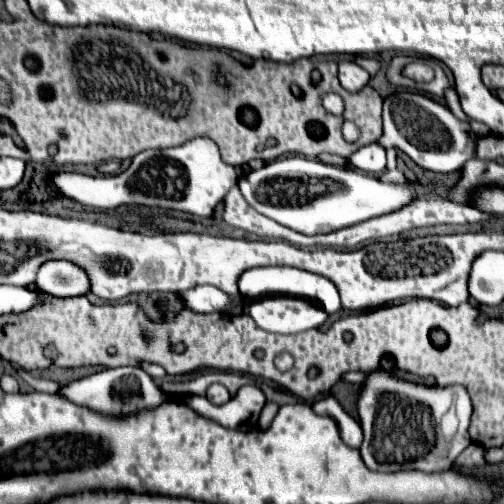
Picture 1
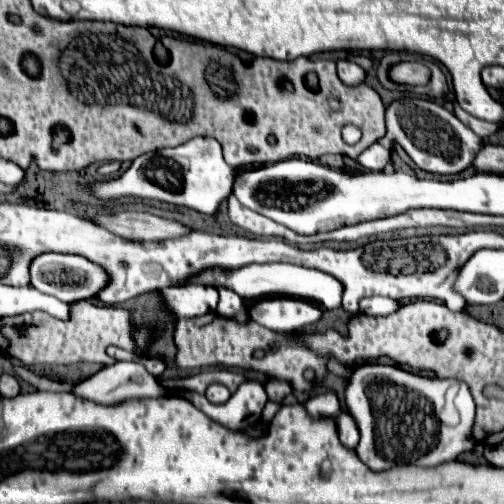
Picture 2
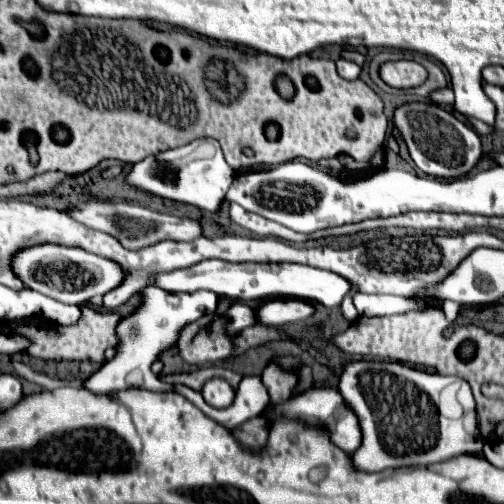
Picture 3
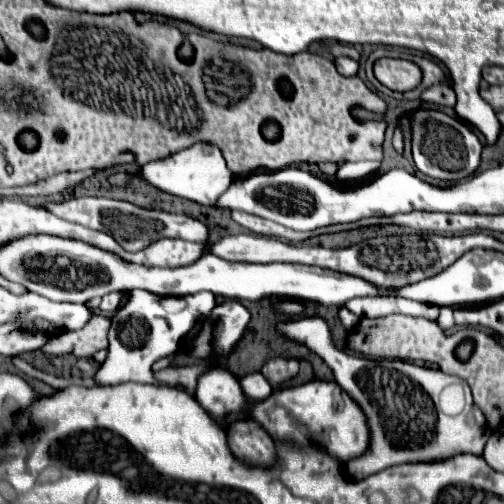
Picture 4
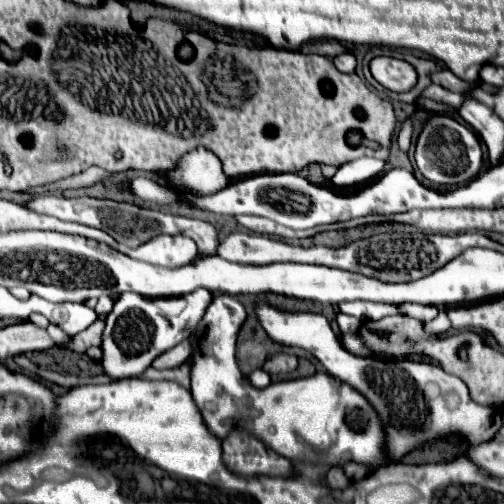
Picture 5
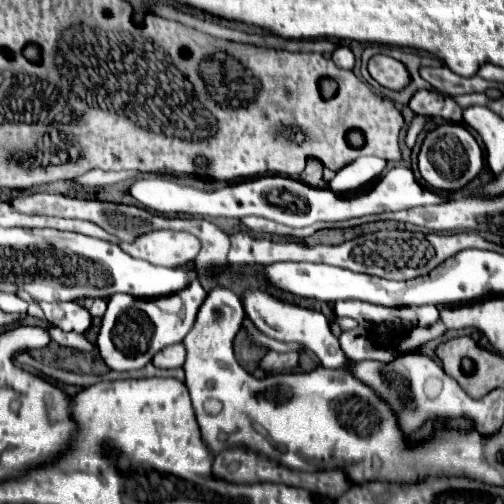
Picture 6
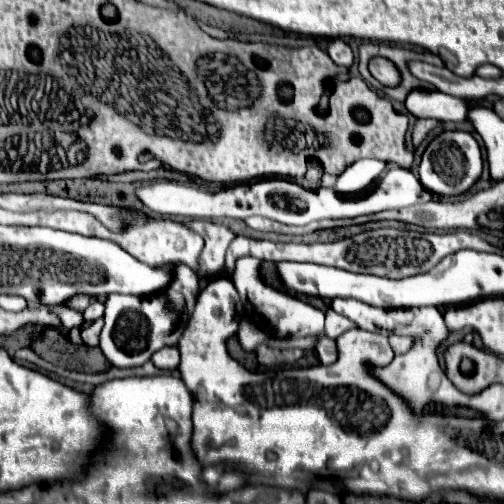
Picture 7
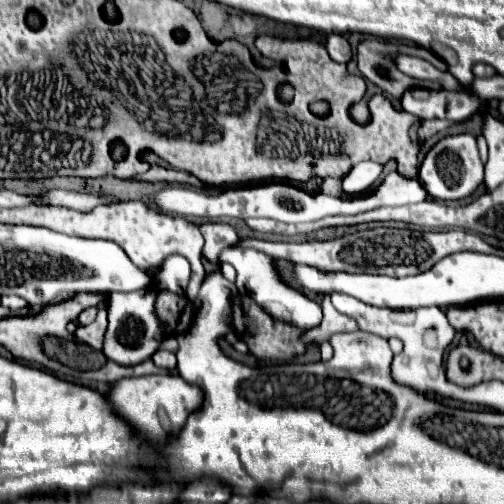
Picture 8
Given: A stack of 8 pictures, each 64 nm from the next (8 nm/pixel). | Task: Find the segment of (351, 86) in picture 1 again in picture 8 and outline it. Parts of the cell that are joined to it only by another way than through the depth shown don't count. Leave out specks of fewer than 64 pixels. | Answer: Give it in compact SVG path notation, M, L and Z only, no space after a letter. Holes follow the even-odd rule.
M328 36L326 40L326 50L330 54L330 58L334 62L340 62L340 64L348 64L350 58L352 58L352 52L350 52L350 44L344 36Z

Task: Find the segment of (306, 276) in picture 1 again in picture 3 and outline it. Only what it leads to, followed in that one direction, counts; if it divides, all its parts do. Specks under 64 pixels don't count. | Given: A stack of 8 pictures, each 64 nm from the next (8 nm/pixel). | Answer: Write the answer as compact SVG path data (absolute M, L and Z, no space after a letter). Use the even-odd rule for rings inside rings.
M204 260L196 268L186 268L180 272L166 272L156 278L156 286L170 292L194 292L194 290L212 290L216 294L226 294L236 300L264 300L270 296L302 298L310 302L320 302L328 308L340 306L342 298L348 294L348 280L336 276L328 270L318 270L302 264L228 264L220 260Z

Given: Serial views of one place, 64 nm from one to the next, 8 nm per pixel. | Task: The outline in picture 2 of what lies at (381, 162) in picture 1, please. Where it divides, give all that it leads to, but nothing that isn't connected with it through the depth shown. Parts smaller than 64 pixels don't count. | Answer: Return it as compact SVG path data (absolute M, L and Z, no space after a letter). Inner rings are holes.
M378 142L372 144L372 146L368 146L368 148L356 158L356 162L358 162L362 168L370 170L370 172L380 172L380 170L384 170L386 160L388 160L388 150L382 148Z

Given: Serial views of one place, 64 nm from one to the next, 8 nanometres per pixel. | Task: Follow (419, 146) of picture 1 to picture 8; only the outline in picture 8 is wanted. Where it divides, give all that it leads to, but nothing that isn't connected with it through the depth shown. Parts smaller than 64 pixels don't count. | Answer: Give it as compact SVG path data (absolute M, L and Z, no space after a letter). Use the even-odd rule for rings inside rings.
M456 134L456 136L446 136L440 142L436 142L426 154L420 166L418 178L424 190L436 200L468 198L484 180L484 164L478 154L476 138L472 134Z

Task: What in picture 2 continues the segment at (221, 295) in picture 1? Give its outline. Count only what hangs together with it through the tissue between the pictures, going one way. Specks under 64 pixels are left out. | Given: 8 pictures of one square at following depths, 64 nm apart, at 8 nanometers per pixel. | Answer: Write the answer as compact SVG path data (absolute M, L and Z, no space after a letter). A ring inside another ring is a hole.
M184 286L184 288L164 288L162 298L166 306L172 310L172 314L178 318L190 318L190 316L202 316L208 312L214 312L218 306L218 290L212 286Z

